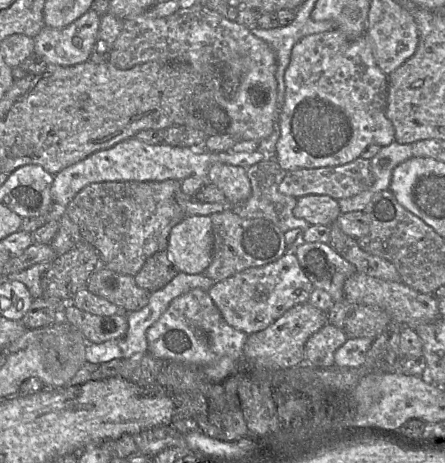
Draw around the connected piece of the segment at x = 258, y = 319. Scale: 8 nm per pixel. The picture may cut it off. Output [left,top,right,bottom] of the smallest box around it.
[208,250,313,335]

